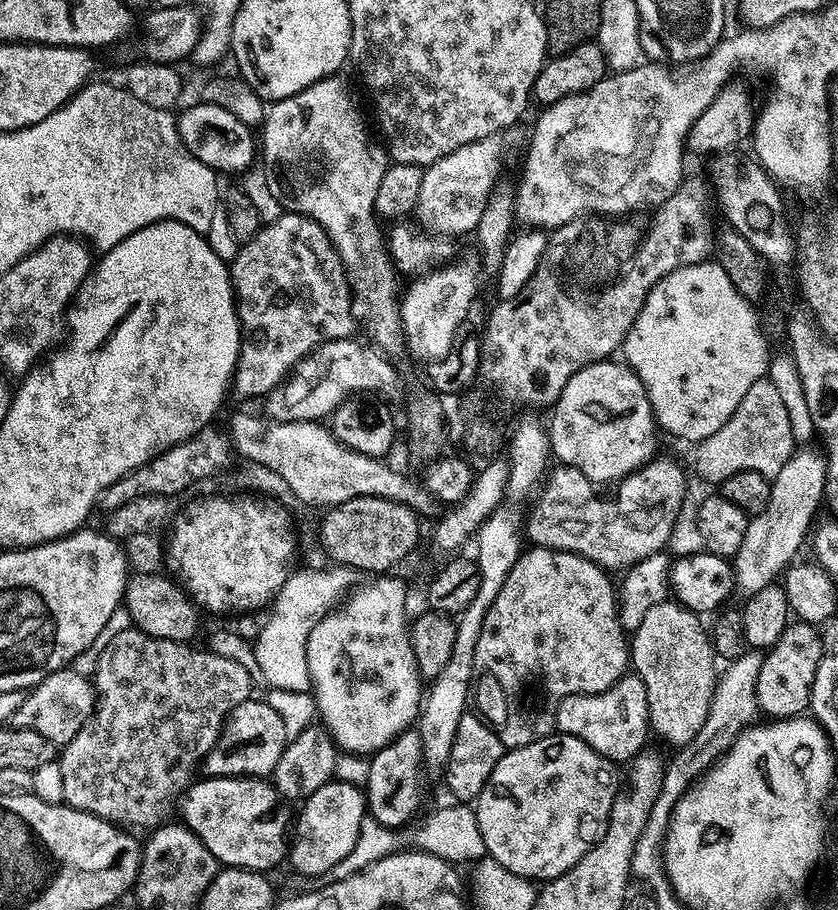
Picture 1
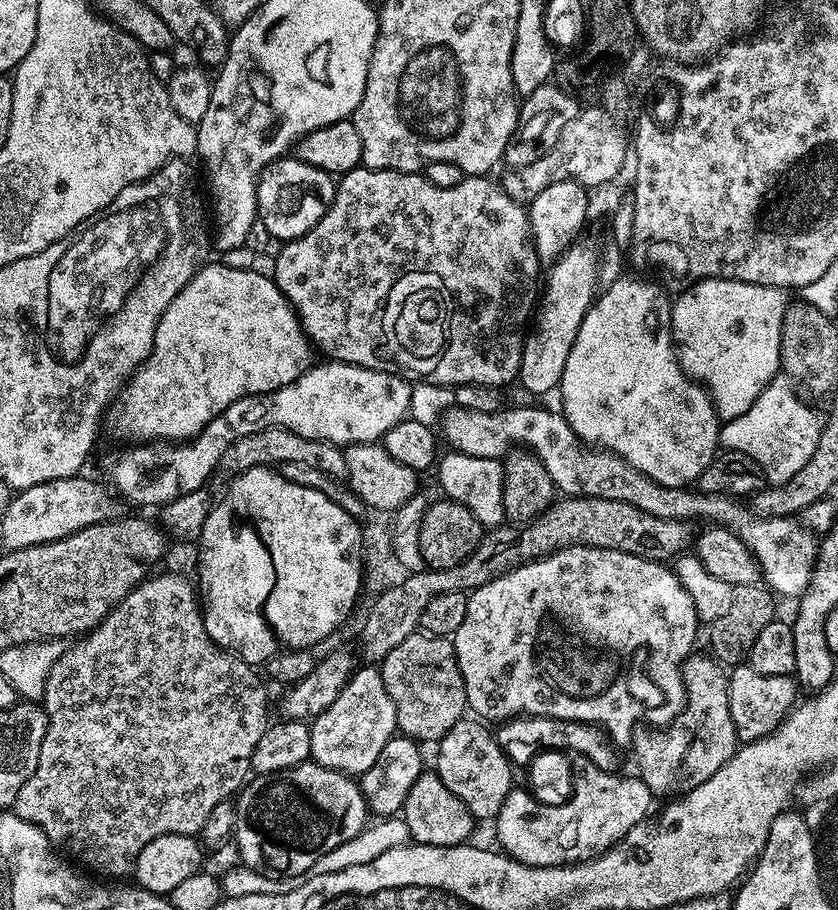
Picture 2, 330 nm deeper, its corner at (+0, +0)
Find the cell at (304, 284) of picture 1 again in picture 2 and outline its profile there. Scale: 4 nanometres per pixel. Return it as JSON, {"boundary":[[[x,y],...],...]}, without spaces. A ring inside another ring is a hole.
{"boundary":[[[388,168],[354,169],[339,177],[336,193],[326,214],[306,234],[289,240],[276,256],[274,279],[284,297],[292,303],[305,334],[317,349],[325,352],[329,361],[356,364],[358,367],[375,368],[387,372],[395,364],[401,373],[417,376],[417,381],[441,386],[491,385],[503,386],[517,379],[522,362],[526,325],[538,300],[538,281],[542,276],[542,261],[532,241],[532,227],[525,205],[507,196],[496,184],[484,176],[468,176],[449,189],[436,186],[424,174],[392,172]]]}

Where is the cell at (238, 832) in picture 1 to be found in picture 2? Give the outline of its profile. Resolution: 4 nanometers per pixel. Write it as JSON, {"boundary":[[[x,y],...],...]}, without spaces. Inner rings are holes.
{"boundary":[[[305,762],[281,772],[256,774],[245,783],[234,800],[236,831],[234,845],[240,851],[239,863],[266,876],[292,876],[309,870],[322,854],[330,854],[334,846],[350,842],[369,823],[368,804],[353,777],[324,768],[315,762]]]}

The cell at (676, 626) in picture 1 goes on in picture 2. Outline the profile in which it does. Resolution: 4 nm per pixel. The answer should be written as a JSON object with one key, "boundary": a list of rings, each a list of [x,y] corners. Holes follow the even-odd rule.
{"boundary":[[[693,654],[684,661],[682,671],[684,711],[679,712],[659,734],[652,734],[656,736],[649,740],[637,739],[634,744],[636,764],[640,767],[638,779],[656,798],[679,798],[694,790],[694,786],[702,786],[702,782],[710,779],[736,753],[738,747],[730,718],[725,669],[711,655]]]}

